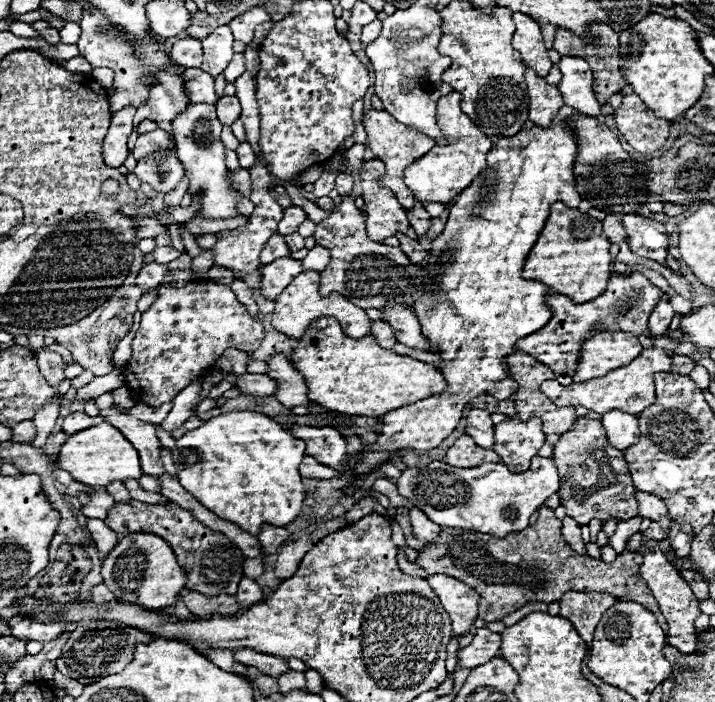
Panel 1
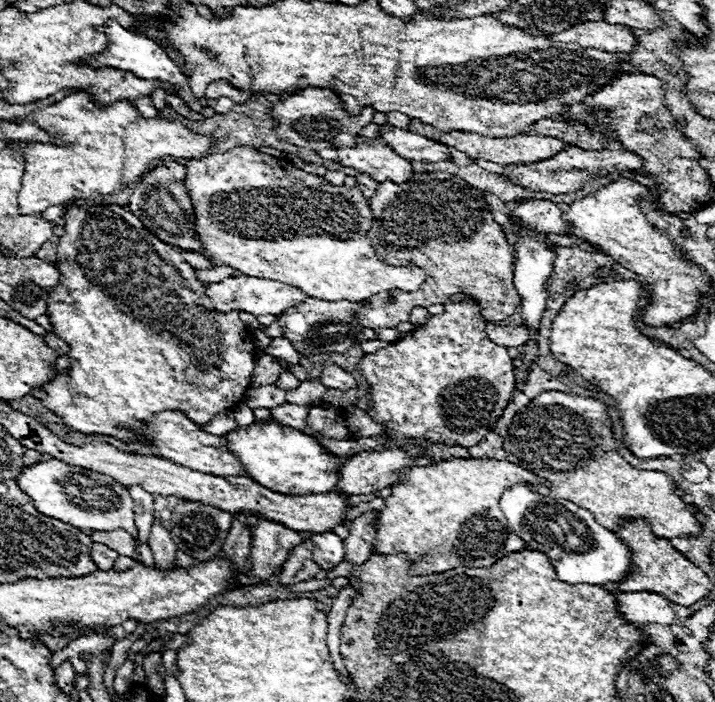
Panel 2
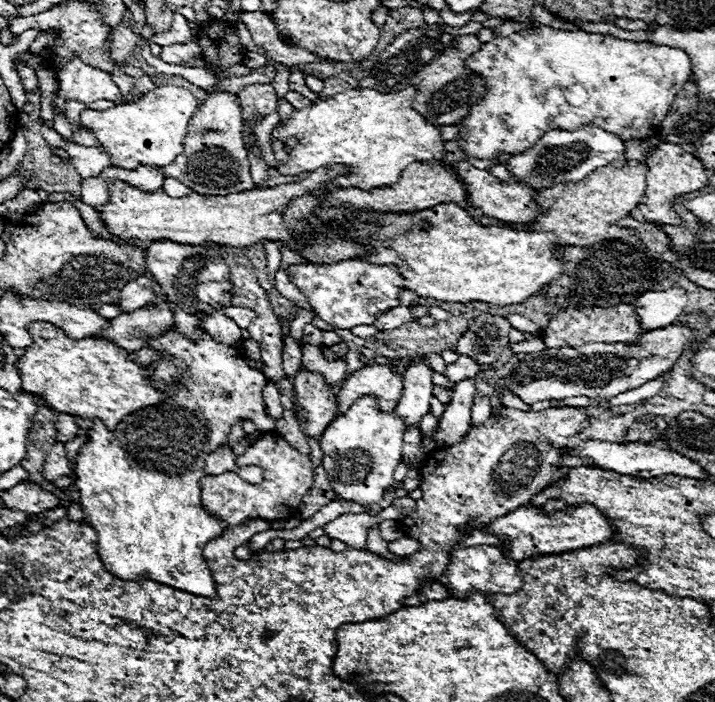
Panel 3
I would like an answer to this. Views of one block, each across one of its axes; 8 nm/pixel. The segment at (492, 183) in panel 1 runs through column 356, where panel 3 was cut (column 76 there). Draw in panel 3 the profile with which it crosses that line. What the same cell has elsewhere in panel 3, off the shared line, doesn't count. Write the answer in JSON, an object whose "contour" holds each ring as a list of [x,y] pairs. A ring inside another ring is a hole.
{"contour":[[[170,330],[146,342],[146,348],[164,352],[164,360],[152,362],[146,368],[154,386],[174,388],[174,396],[160,404],[140,408],[128,414],[116,430],[106,430],[104,424],[92,424],[88,440],[80,448],[74,474],[84,506],[86,522],[94,524],[98,534],[98,554],[106,568],[122,580],[154,580],[194,596],[214,598],[214,580],[204,562],[202,548],[222,534],[220,520],[202,506],[200,480],[206,466],[206,456],[220,446],[226,446],[228,432],[240,420],[250,420],[260,432],[270,432],[276,422],[268,418],[262,402],[262,388],[266,378],[260,370],[248,366],[240,352],[228,344],[216,342],[208,332],[200,340],[188,340],[182,332]]]}

